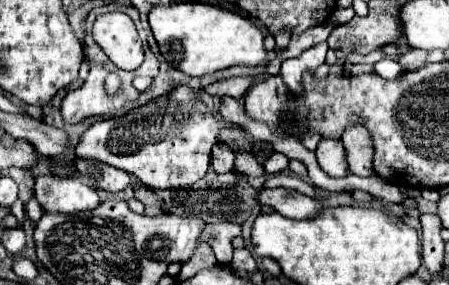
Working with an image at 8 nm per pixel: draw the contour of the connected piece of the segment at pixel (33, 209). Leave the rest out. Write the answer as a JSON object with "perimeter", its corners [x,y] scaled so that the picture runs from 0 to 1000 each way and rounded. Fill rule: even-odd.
{"perimeter":[[[76,691],[69,695],[62,709],[53,712],[53,730],[58,751],[62,761],[67,761],[71,779],[82,782],[89,772],[96,737]]]}

